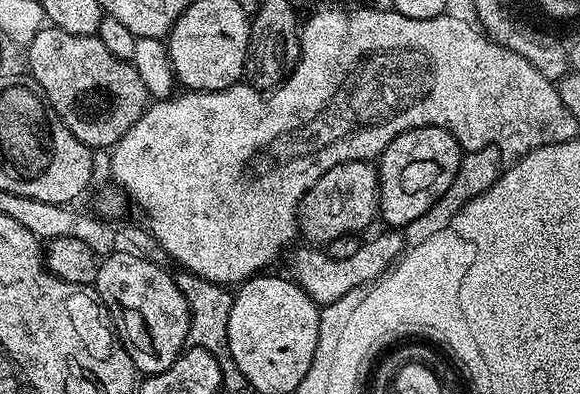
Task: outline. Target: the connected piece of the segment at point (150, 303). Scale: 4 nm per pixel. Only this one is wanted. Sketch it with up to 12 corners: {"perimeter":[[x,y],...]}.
{"perimeter":[[111,252],[93,289],[139,375],[188,342],[169,269]]}

